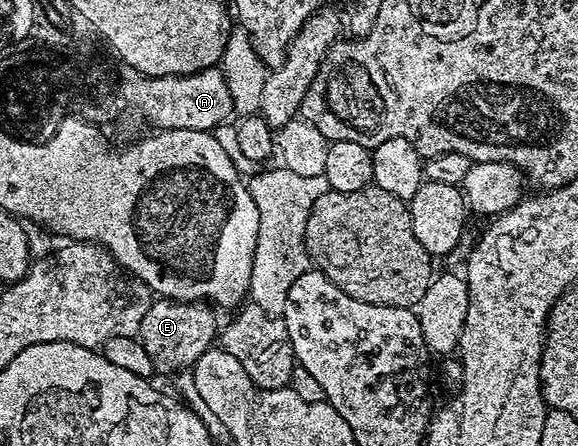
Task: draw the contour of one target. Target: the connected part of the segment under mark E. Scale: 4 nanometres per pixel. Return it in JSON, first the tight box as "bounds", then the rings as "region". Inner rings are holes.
{"bounds":[137,298,220,376],"region":[[[155,298],[151,302],[148,313],[144,313],[142,323],[138,327],[137,338],[141,339],[144,349],[148,352],[148,358],[152,360],[155,372],[160,376],[186,373],[193,368],[195,361],[200,357],[200,353],[204,353],[209,347],[215,346],[216,336],[220,331],[220,322],[216,316],[215,308],[206,301],[195,301],[193,303],[185,303],[183,299],[164,299]]]}

